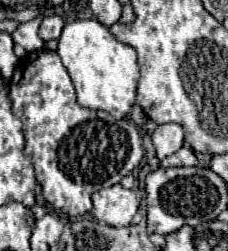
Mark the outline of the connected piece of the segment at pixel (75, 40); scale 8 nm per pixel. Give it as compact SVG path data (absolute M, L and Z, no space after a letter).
M90 18L68 22L62 30L56 52L74 82L80 106L104 110L114 118L128 116L136 98L136 82L140 76L136 52L130 46L118 42L104 24Z

